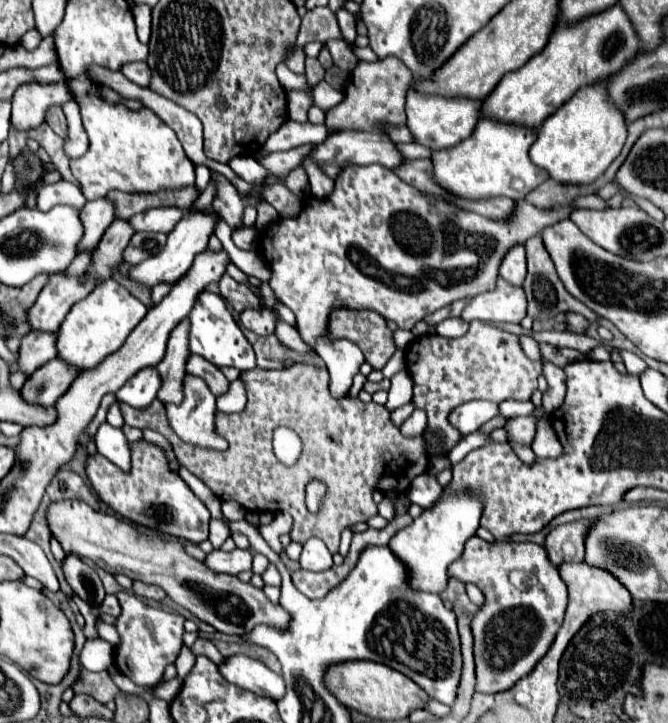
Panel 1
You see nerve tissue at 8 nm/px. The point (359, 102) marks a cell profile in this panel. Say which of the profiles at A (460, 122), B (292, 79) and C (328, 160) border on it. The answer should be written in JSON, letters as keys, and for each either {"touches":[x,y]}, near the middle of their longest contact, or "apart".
{"A":{"touches":[405,104]},"B":"apart","C":{"touches":[358,130]}}

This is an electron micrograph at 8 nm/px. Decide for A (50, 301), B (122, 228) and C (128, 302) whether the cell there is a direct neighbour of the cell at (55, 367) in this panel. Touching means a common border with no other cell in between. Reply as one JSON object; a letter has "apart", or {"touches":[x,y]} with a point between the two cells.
{"A":"apart","B":"apart","C":{"touches":[68,364]}}

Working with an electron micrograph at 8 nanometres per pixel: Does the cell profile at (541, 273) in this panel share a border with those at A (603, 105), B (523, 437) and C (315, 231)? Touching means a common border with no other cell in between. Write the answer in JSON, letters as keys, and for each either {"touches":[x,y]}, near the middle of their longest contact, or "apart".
{"A":"apart","B":"apart","C":{"touches":[530,237]}}

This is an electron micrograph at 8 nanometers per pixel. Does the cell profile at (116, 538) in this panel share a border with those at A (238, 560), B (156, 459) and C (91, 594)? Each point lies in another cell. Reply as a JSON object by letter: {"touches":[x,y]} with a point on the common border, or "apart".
{"A":{"touches":[217,571]},"B":{"touches":[144,528]},"C":{"touches":[77,556]}}

